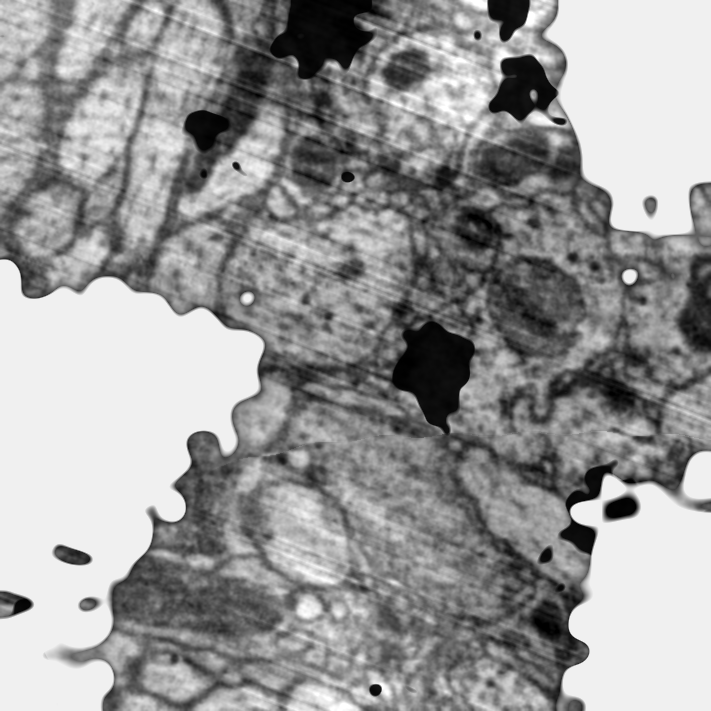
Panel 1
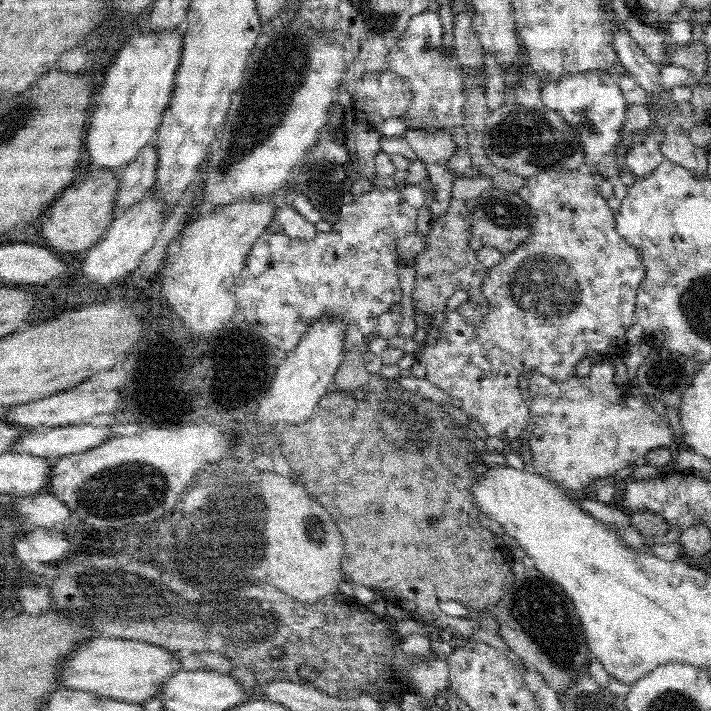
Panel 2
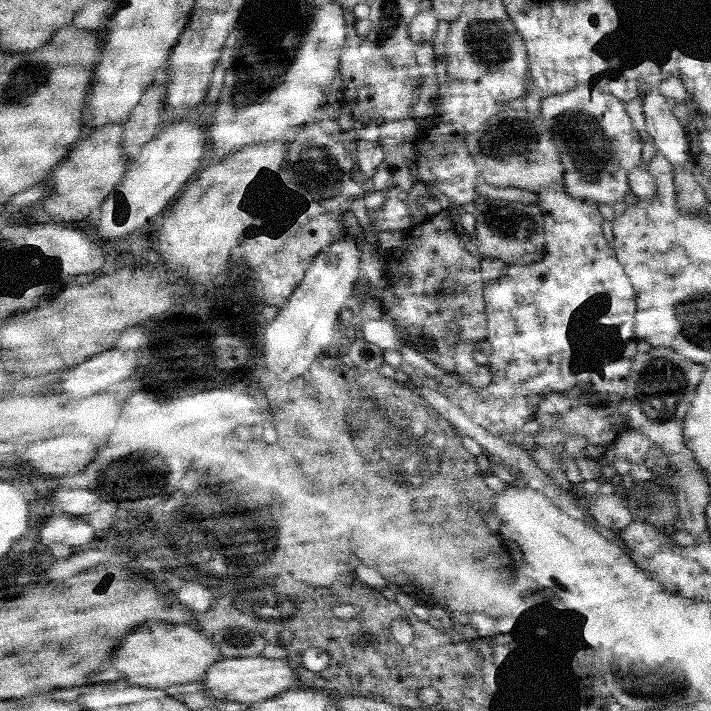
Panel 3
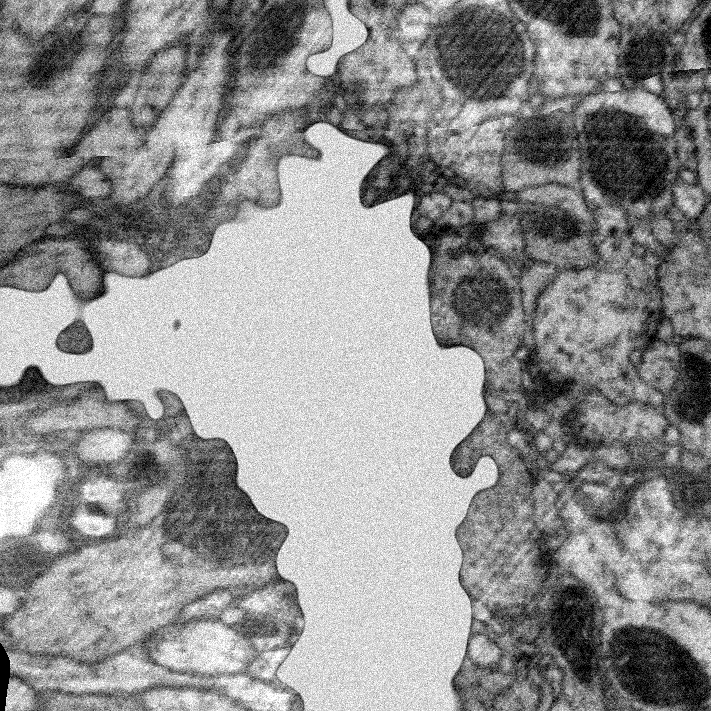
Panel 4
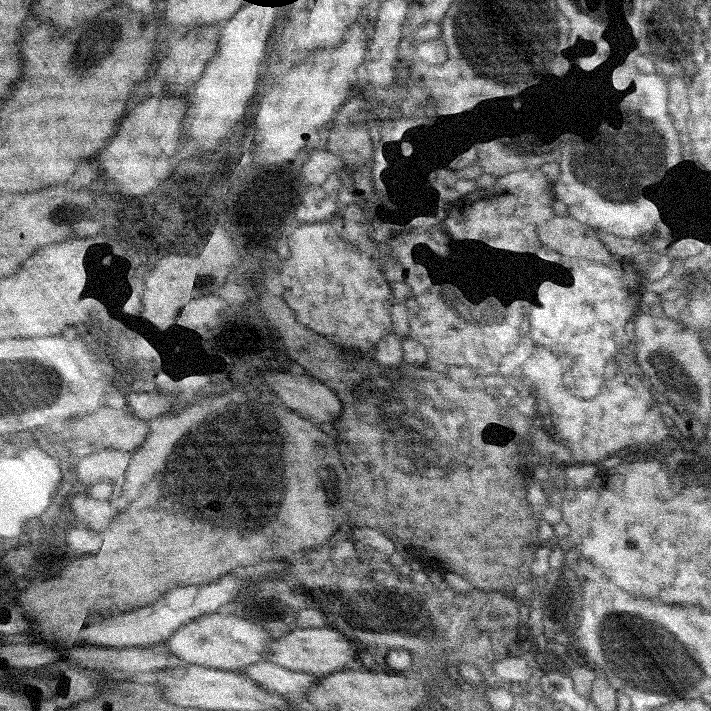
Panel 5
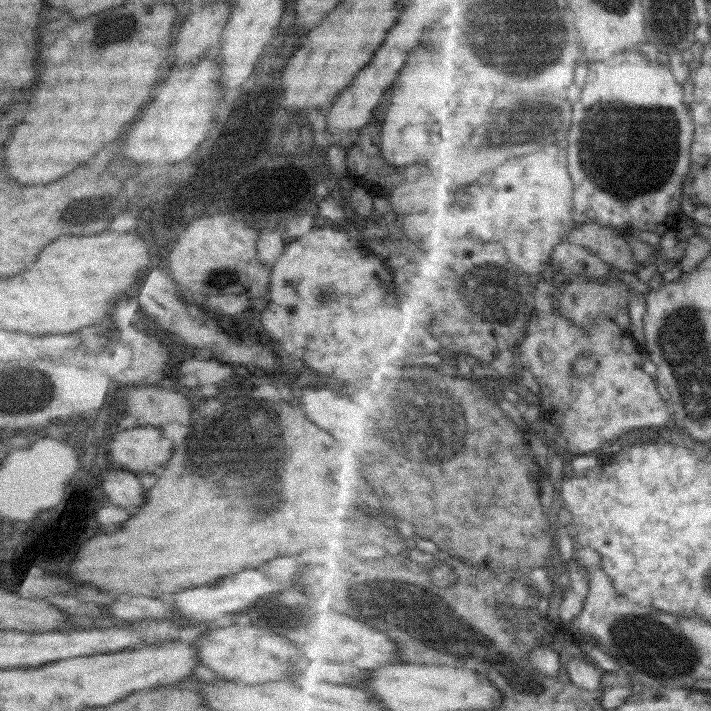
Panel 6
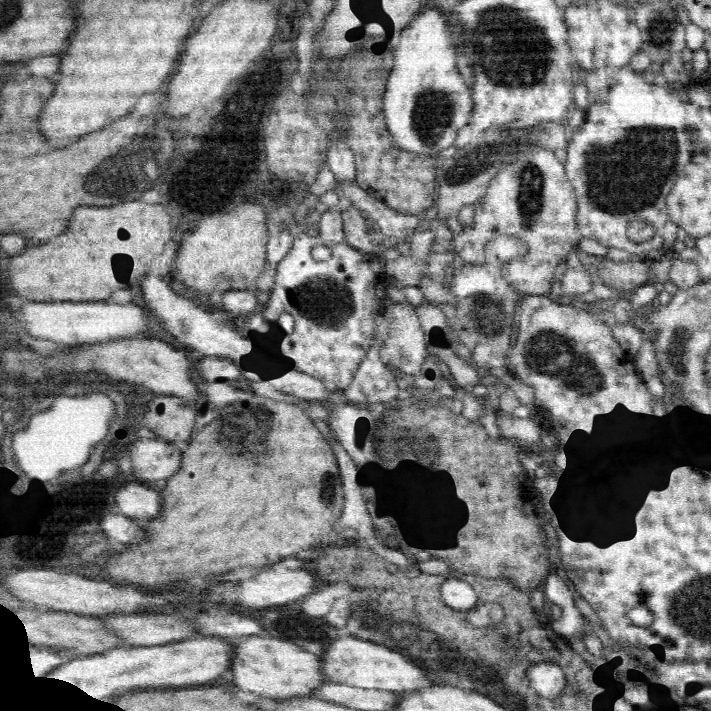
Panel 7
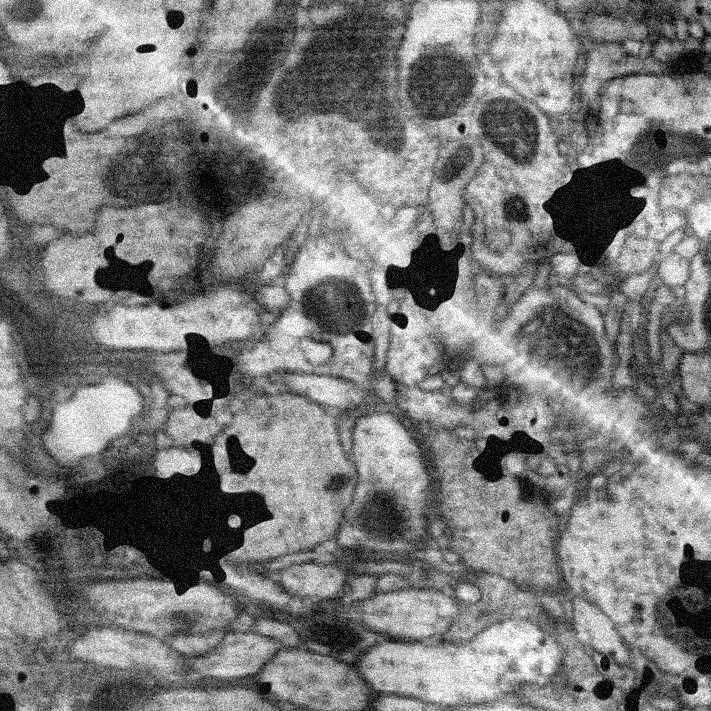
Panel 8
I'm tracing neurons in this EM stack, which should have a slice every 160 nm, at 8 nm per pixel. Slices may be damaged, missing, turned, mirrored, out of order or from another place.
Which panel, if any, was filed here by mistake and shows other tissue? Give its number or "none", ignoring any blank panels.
none

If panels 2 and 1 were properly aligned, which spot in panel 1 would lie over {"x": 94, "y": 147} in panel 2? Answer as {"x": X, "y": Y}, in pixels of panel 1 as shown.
{"x": 78, "y": 133}

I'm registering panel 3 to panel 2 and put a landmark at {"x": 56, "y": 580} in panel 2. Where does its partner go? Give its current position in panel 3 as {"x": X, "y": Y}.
{"x": 64, "y": 569}

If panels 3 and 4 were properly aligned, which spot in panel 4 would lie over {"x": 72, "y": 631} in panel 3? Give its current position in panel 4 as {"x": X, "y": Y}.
{"x": 80, "y": 624}

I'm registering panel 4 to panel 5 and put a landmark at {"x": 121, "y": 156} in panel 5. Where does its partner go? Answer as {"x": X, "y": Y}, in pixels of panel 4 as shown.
{"x": 108, "y": 143}

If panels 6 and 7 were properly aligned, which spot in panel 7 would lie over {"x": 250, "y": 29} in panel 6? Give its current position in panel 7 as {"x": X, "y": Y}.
{"x": 259, "y": 6}

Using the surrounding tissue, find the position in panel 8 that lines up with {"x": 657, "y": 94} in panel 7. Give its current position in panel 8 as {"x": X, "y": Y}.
{"x": 650, "y": 88}

